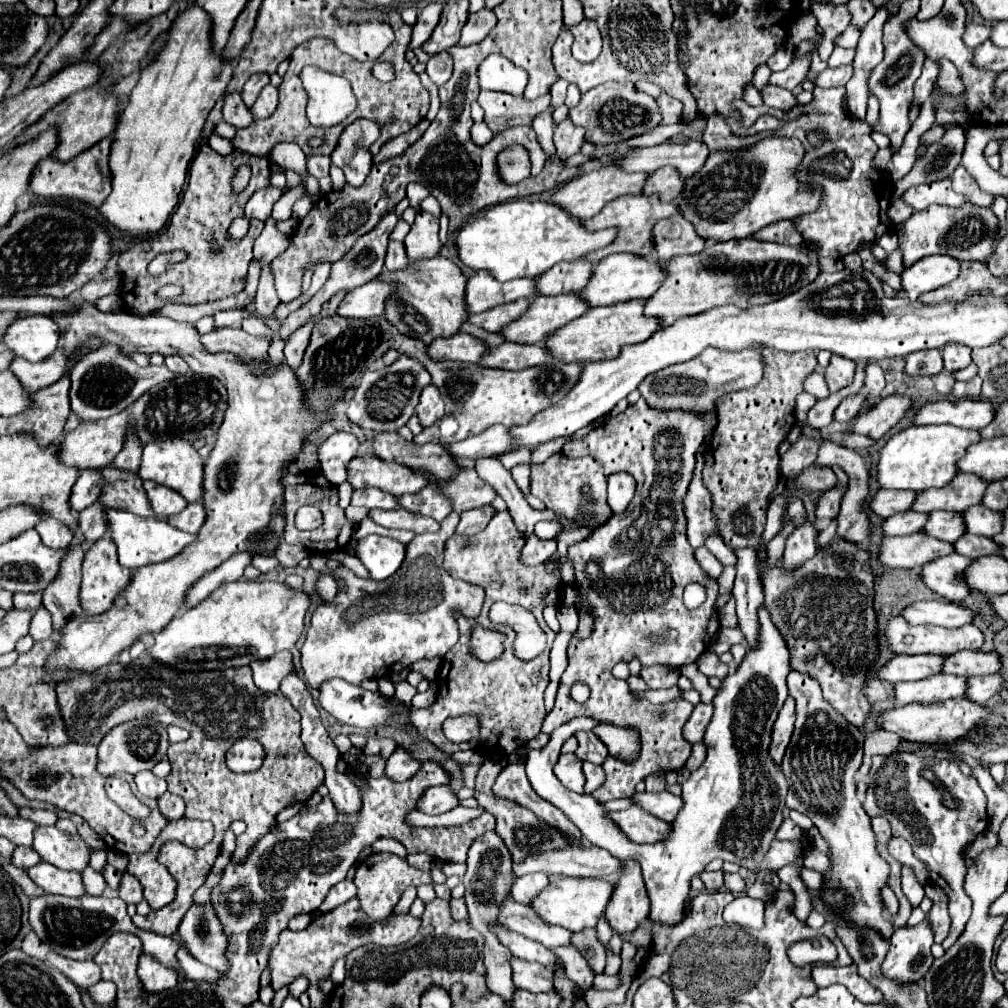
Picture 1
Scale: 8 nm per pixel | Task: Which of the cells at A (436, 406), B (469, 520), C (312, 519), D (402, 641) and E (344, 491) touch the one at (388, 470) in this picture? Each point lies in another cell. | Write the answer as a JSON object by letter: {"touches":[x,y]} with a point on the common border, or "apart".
{"A":"apart","B":"apart","C":"apart","D":{"touches":[423,474]},"E":{"touches":[351,484]}}

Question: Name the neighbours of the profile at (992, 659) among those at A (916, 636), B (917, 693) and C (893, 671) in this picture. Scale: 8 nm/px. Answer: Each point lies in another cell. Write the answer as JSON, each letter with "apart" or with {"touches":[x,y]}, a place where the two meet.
{"A":{"touches":[964,649]},"B":{"touches":[954,674]},"C":{"touches":[943,663]}}

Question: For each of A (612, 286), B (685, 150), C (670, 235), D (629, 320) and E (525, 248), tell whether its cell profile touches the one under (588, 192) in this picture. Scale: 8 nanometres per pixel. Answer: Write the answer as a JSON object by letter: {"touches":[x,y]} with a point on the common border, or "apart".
{"A":"apart","B":{"touches":[630,170]},"C":"apart","D":"apart","E":{"touches":[566,211]}}

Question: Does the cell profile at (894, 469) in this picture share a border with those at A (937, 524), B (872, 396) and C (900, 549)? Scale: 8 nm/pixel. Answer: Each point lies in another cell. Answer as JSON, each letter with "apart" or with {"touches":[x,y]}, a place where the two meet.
{"A":"apart","B":"apart","C":"apart"}

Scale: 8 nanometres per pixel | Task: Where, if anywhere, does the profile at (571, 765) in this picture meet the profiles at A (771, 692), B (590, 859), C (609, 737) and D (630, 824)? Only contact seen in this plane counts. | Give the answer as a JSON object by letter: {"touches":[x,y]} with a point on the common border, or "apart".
{"A":{"touches":[559,779]},"B":"apart","C":"apart","D":"apart"}

